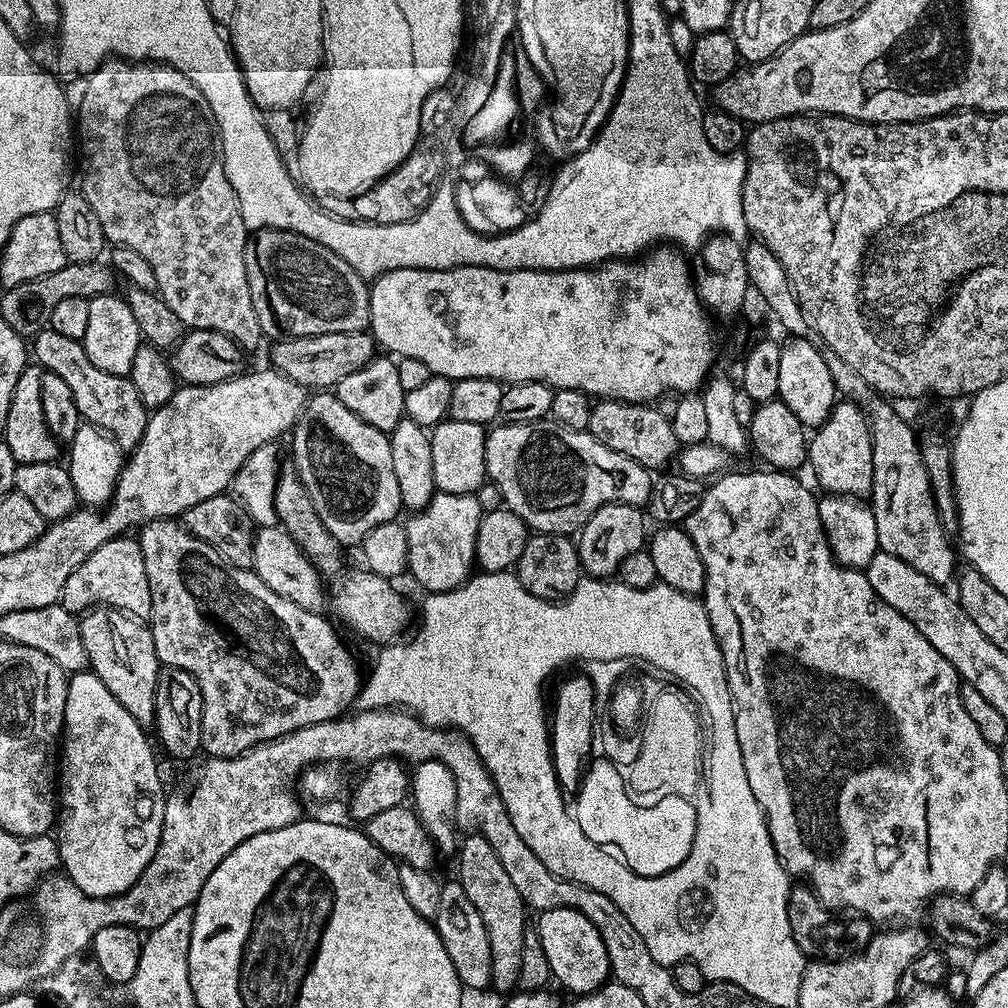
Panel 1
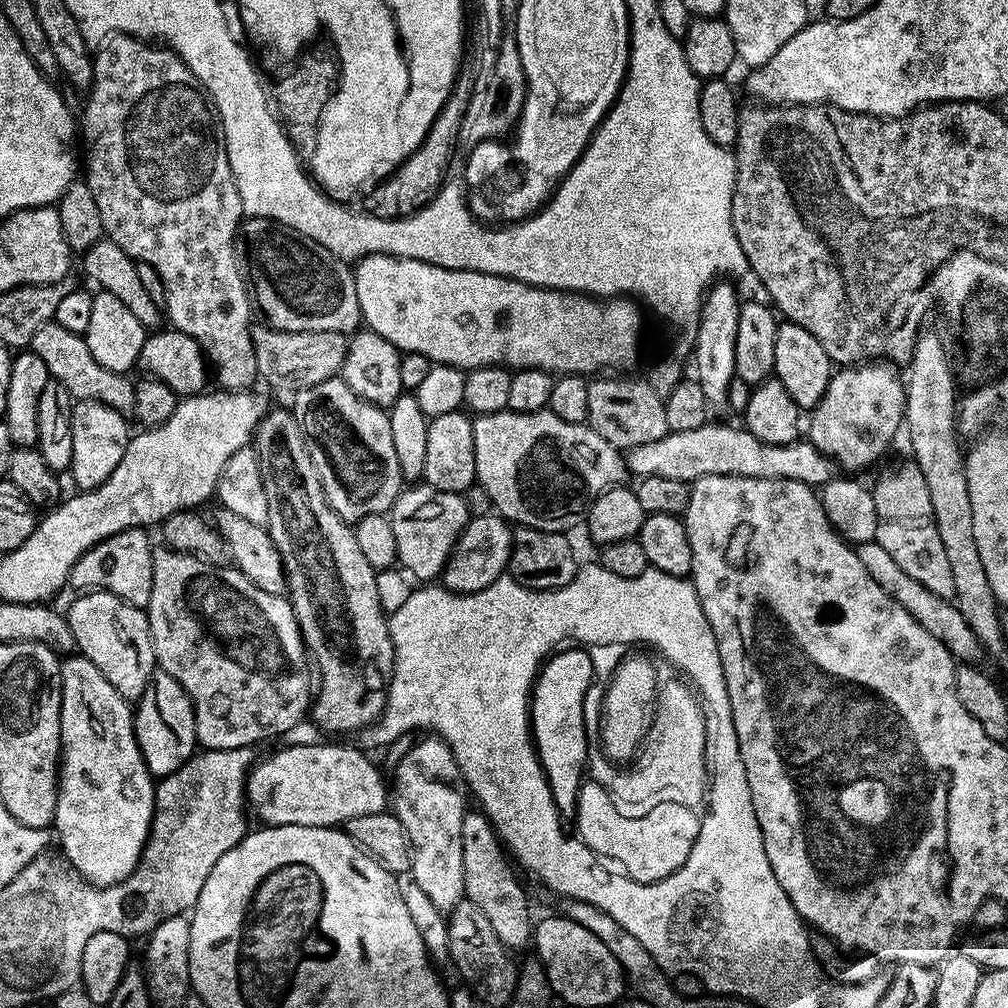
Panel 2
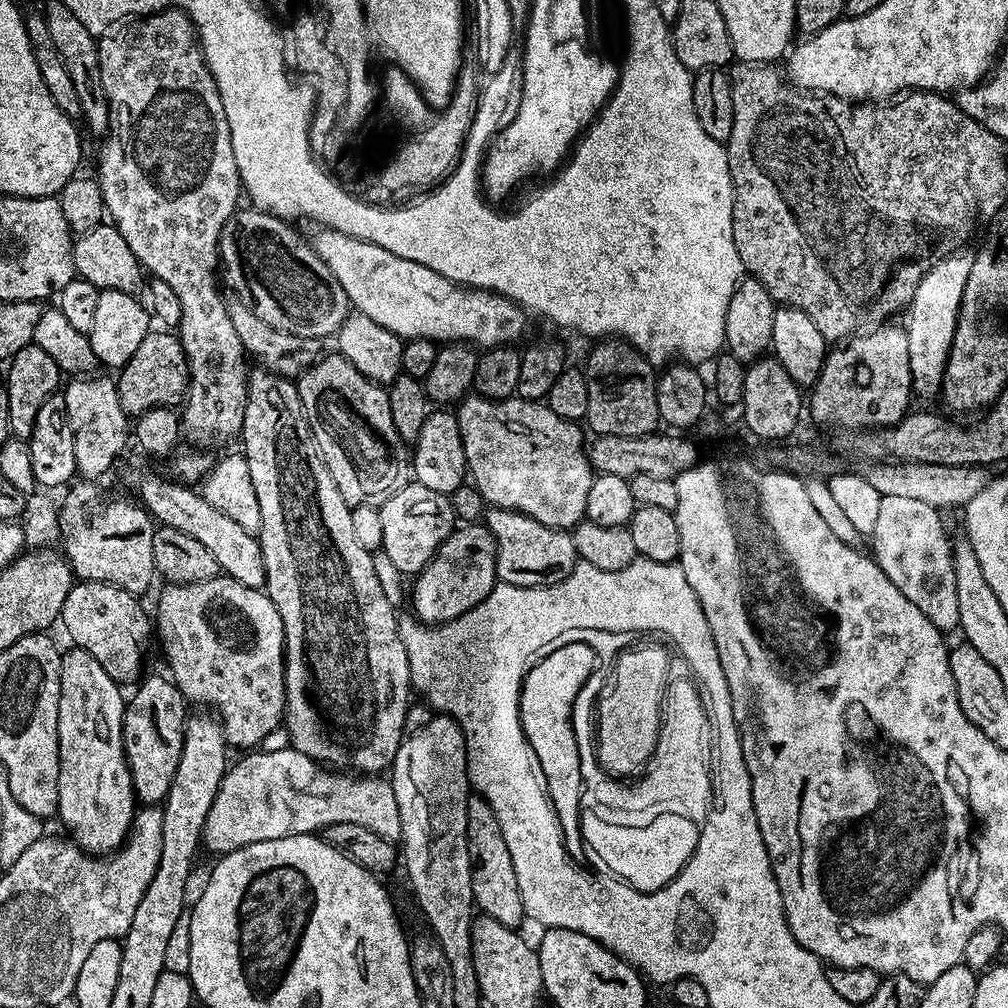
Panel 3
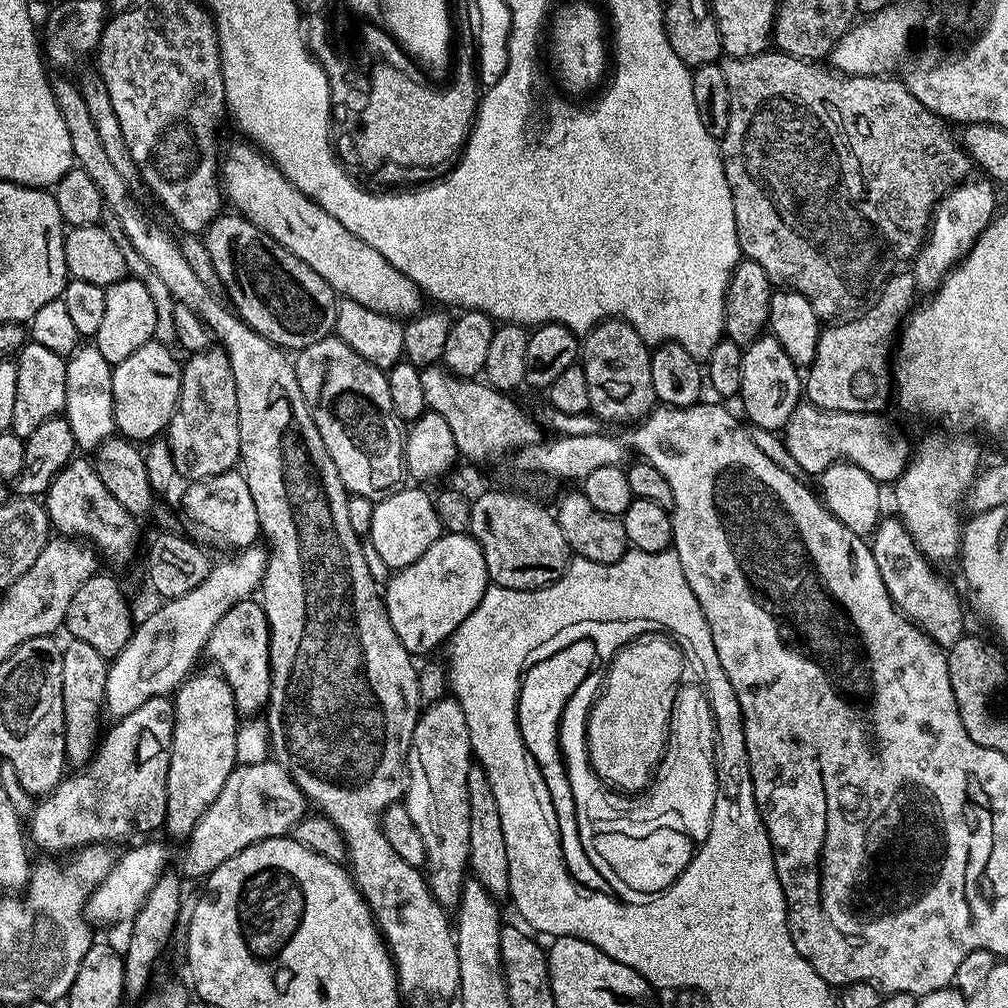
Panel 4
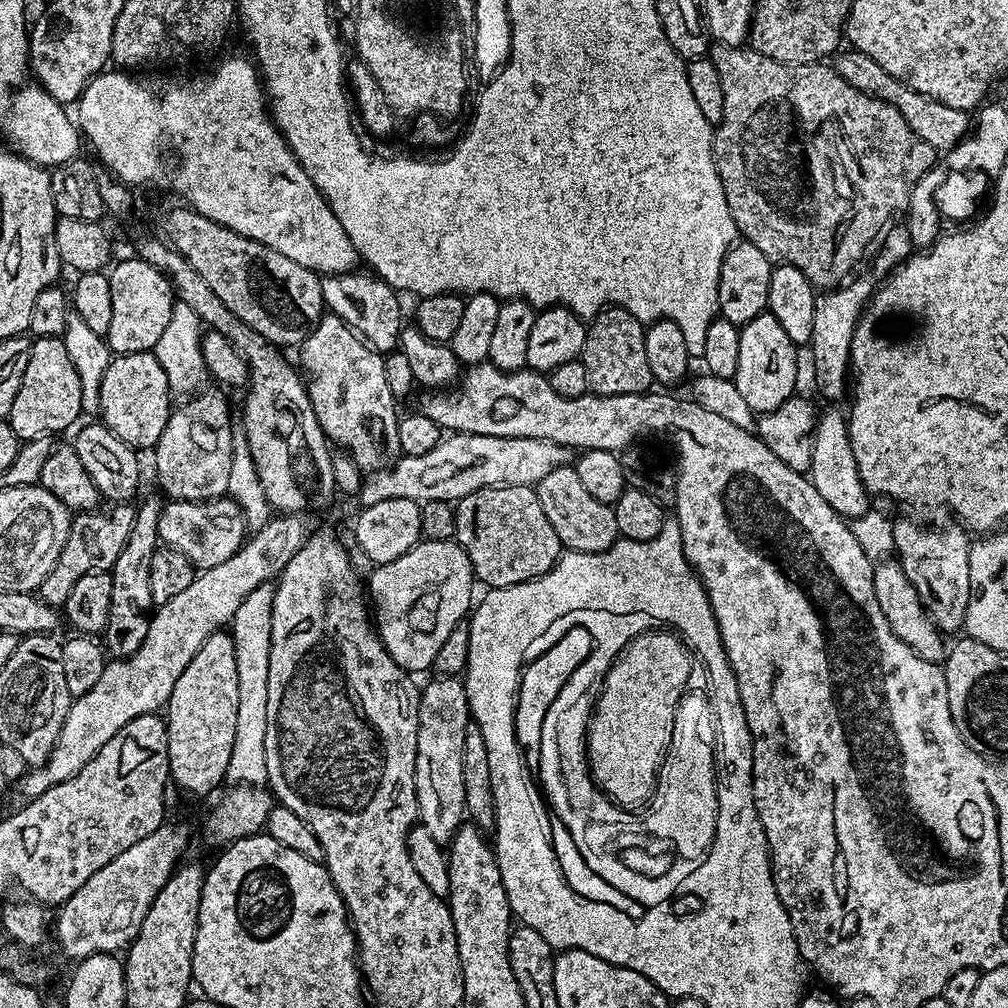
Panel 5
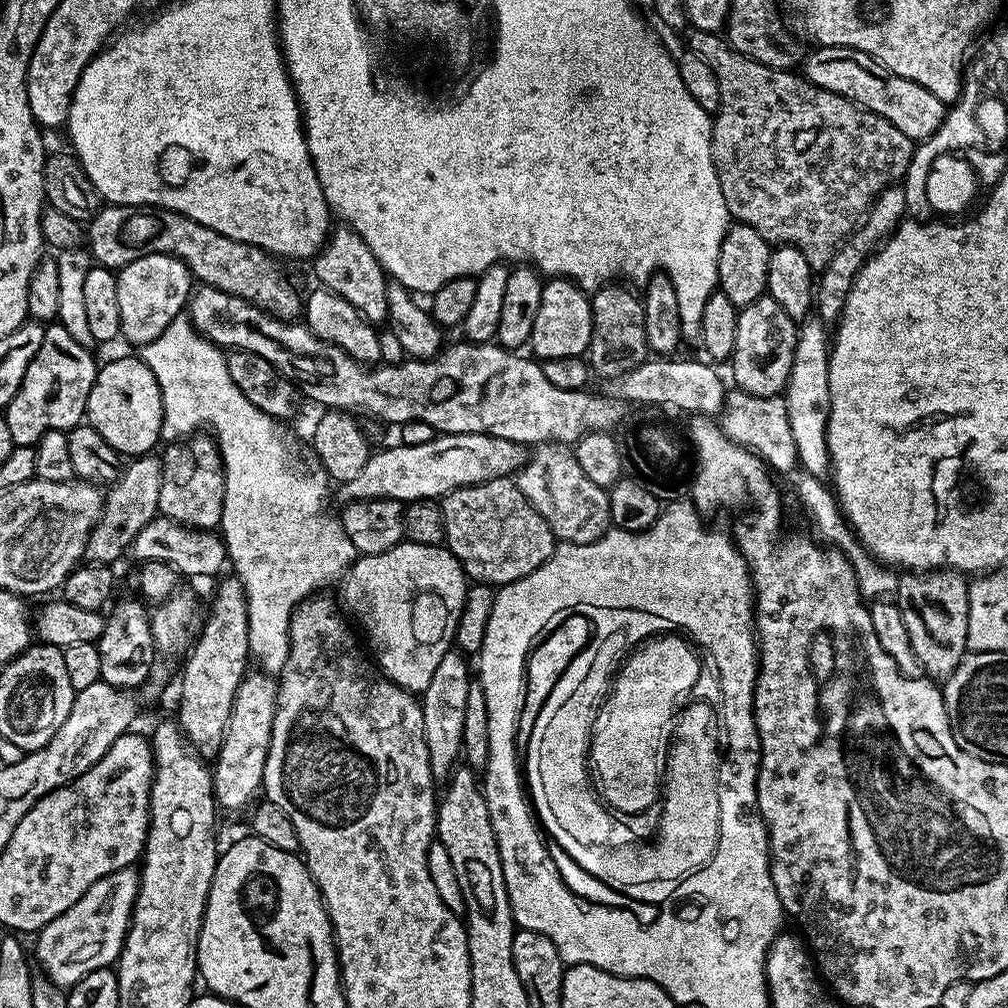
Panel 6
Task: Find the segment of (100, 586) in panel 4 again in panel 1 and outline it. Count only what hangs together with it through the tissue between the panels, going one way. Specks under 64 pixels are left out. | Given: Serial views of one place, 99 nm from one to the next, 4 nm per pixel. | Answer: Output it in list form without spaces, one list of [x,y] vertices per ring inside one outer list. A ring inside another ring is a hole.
[[[97,606],[79,617],[82,646],[88,655],[88,668],[122,702],[126,714],[134,718],[140,727],[148,730],[153,727],[156,718],[156,683],[161,670],[161,662],[154,650],[152,629],[143,619],[130,616],[127,612],[120,612],[117,608]]]

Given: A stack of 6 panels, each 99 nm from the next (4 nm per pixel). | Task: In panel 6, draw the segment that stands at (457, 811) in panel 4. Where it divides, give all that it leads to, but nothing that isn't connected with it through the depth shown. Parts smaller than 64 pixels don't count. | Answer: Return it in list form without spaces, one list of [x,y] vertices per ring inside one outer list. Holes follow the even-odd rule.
[[[449,650],[438,662],[430,686],[422,694],[420,709],[424,723],[424,737],[430,754],[430,770],[437,781],[447,781],[462,756],[462,721],[466,714],[466,690],[473,681],[468,677],[468,661],[464,652]]]

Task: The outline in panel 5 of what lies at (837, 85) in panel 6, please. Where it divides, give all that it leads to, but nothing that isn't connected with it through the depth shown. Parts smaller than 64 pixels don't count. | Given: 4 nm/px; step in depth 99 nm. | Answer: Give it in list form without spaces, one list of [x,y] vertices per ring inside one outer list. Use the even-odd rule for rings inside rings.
[[[855,50],[847,51],[841,51],[835,57],[837,60],[834,60],[834,67],[837,74],[846,78],[846,82],[850,82],[850,86],[871,96],[877,96],[880,100],[890,102],[890,106],[894,106],[906,118],[906,122],[918,134],[918,138],[922,138],[922,142],[926,142],[931,148],[936,149],[937,153],[947,153],[969,135],[969,113],[954,110],[954,106],[946,106],[926,94],[918,94],[918,90],[910,90],[910,86],[898,82],[898,78],[890,78],[890,74],[886,74],[886,70],[882,70],[882,66],[878,66],[878,62],[874,62],[874,58]]]

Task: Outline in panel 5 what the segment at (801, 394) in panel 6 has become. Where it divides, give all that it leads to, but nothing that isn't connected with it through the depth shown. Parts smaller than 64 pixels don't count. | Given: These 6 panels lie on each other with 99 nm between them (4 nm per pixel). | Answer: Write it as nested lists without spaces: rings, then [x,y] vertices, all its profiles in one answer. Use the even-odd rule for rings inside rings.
[[[843,411],[819,413],[816,435],[812,441],[810,479],[818,494],[822,494],[831,508],[847,520],[860,519],[871,509],[870,493],[858,474],[858,462],[854,462],[854,452],[848,438],[848,422]]]

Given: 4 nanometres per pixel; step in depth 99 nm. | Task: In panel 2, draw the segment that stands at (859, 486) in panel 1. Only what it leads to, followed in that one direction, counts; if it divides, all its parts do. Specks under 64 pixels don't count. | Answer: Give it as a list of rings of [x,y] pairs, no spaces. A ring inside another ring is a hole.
[[[865,362],[863,364],[857,364],[855,366],[844,366],[839,370],[833,371],[832,377],[830,378],[830,382],[826,386],[826,394],[822,394],[822,398],[818,402],[818,406],[816,408],[811,409],[809,418],[806,420],[806,440],[815,446],[822,455],[831,456],[833,460],[836,461],[837,465],[841,469],[849,468],[849,473],[856,474],[856,471],[859,468],[868,468],[872,463],[875,462],[876,459],[879,458],[880,455],[883,454],[884,451],[887,450],[888,447],[892,444],[892,439],[895,438],[896,435],[902,432],[902,425],[904,424],[904,396],[905,396],[905,381],[902,379],[901,373],[900,376],[896,372],[897,369],[893,367],[891,363],[888,362]]]

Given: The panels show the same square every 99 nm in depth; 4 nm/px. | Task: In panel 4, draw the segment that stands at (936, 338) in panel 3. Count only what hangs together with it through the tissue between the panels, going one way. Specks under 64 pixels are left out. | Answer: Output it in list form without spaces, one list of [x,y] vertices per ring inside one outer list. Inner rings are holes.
[[[988,178],[976,179],[957,184],[937,204],[932,223],[929,225],[928,237],[912,262],[912,271],[919,291],[935,291],[952,268],[968,255],[976,240],[995,217],[997,211],[995,183]]]

